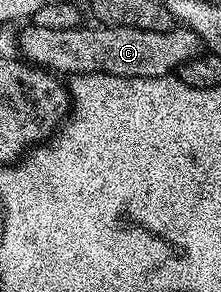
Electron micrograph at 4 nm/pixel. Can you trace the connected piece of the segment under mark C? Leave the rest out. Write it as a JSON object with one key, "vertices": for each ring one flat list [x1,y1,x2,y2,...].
{"vertices":[[33,24,24,25,23,28,19,34,18,53,28,63,50,68,60,75,67,74,66,76,112,74,122,78,166,78,174,75,181,63,195,58,204,49,197,32,178,24,165,32,100,25,96,25,95,30,54,30,37,28]]}

